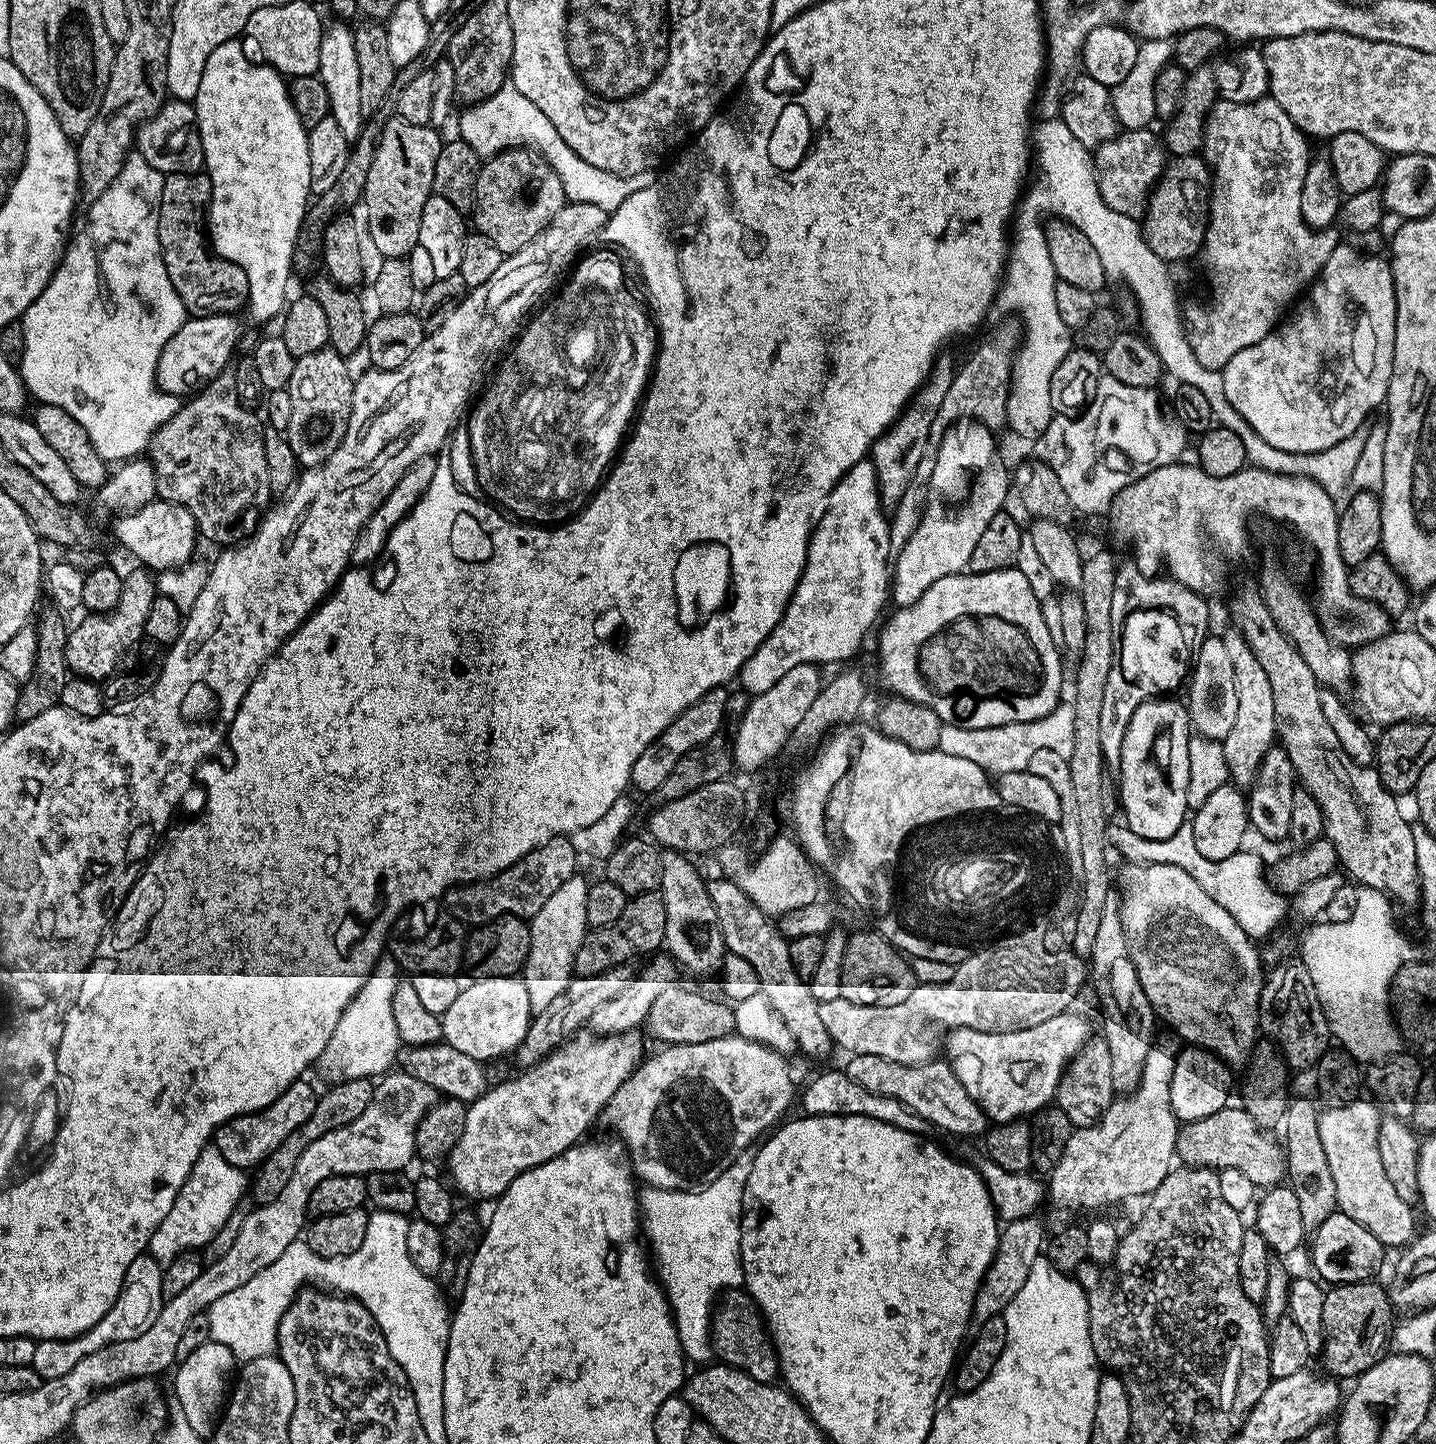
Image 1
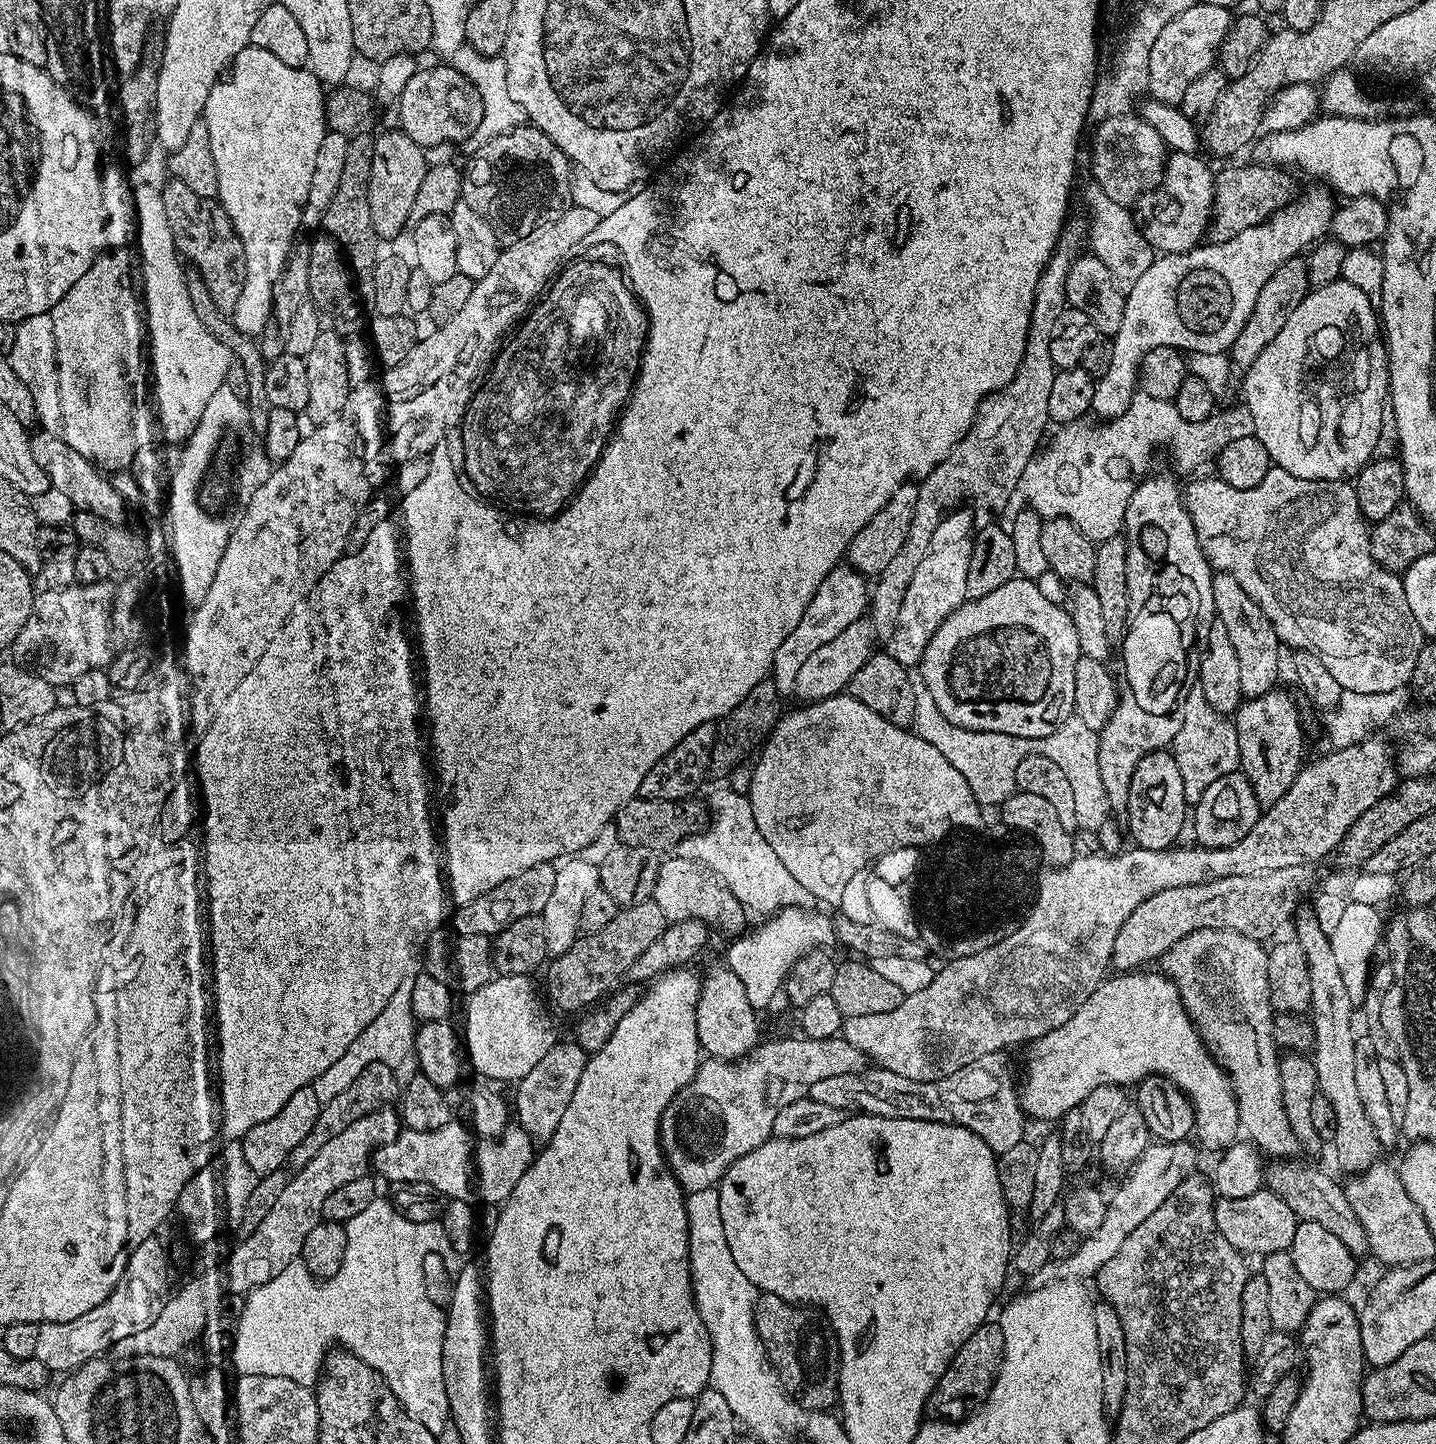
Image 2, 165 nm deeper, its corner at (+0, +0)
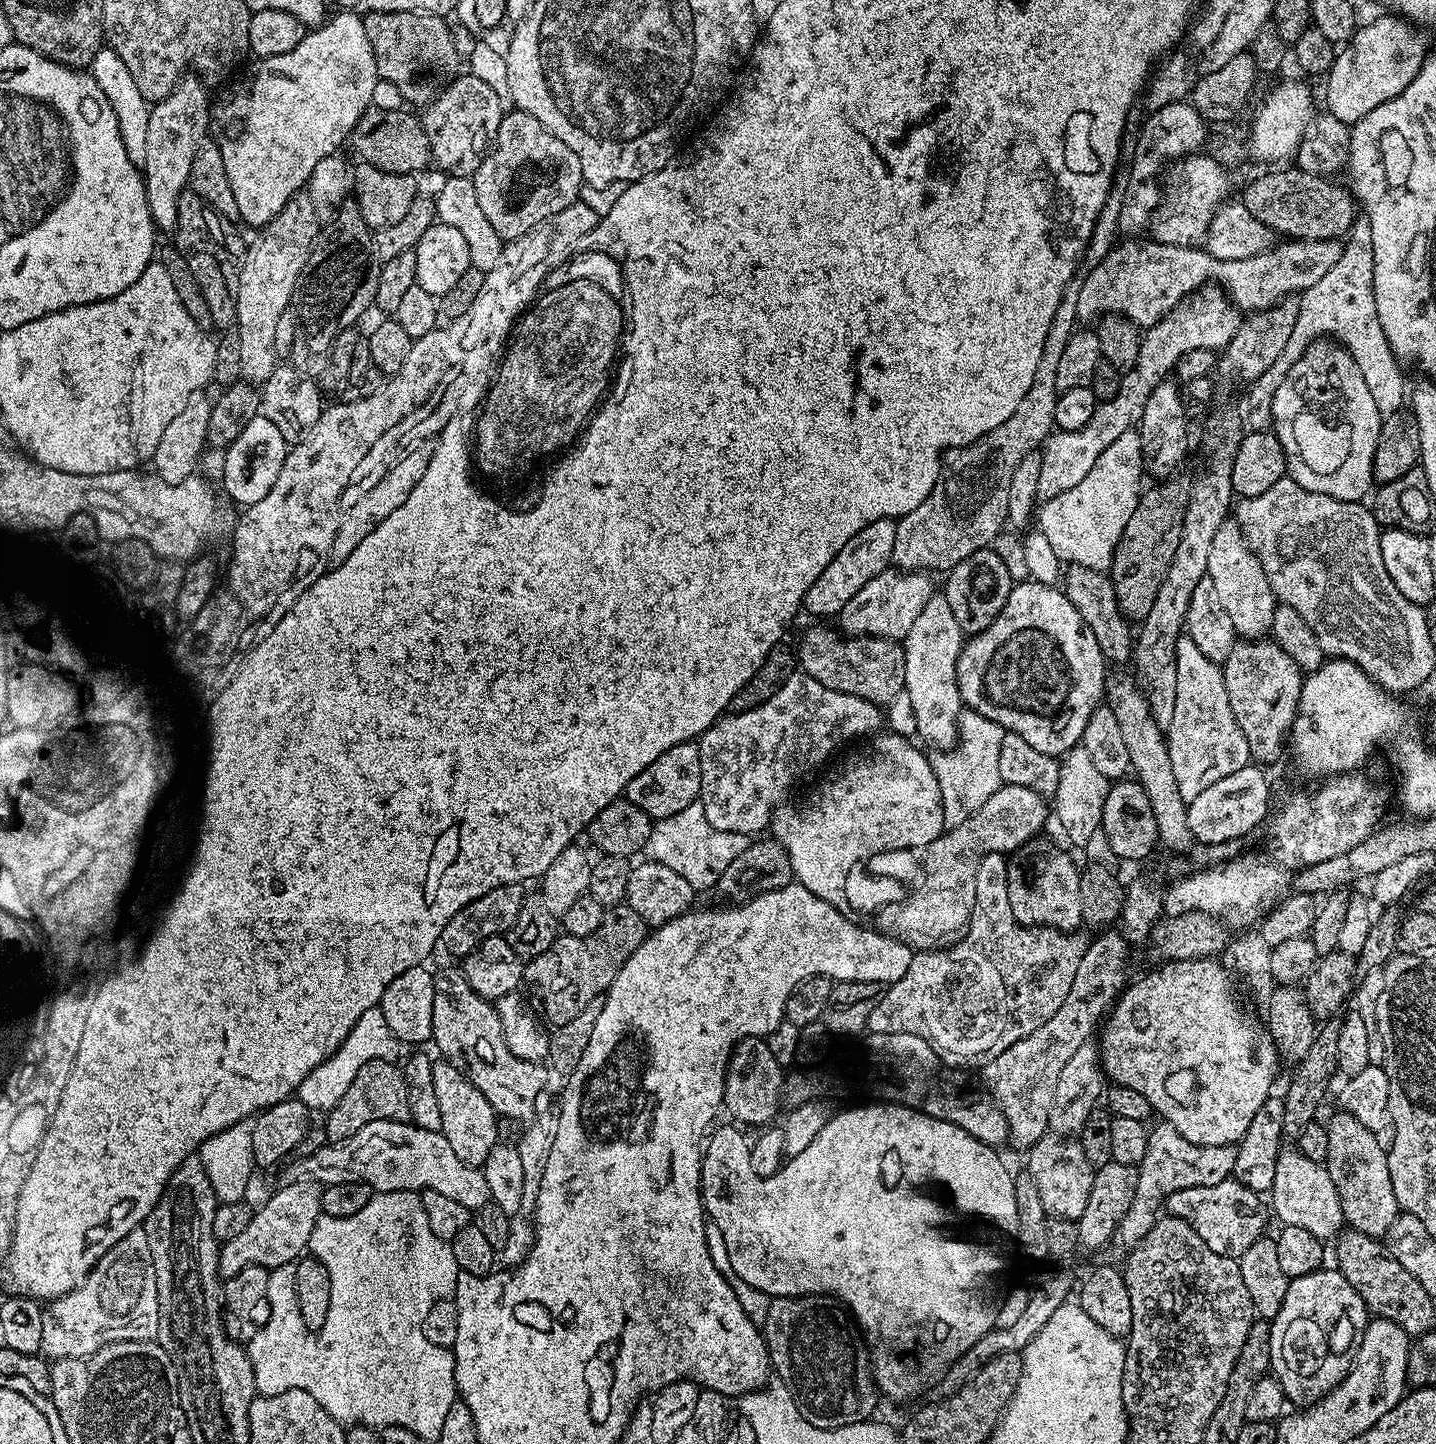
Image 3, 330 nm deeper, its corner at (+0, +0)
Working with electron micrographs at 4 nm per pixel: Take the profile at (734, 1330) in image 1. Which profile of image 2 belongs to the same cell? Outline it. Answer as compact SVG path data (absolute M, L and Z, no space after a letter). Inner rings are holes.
M760 1292L756 1297L754 1326L768 1352L769 1364L796 1404L807 1412L835 1409L840 1398L840 1344L831 1323L811 1307L791 1304L778 1298L778 1294Z

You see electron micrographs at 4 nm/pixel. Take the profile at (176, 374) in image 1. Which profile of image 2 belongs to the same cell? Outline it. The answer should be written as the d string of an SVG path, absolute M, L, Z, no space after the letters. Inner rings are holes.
M255 46L244 48L234 57L226 75L216 81L216 85L210 90L210 98L206 98L203 120L206 122L206 130L210 134L210 154L214 154L214 166L218 170L218 199L230 218L232 228L236 236L244 244L244 257L246 258L246 282L242 286L242 294L238 294L238 302L230 314L233 323L242 334L253 338L259 337L267 326L268 319L272 316L272 300L276 293L276 285L280 283L280 277L284 267L288 265L289 256L293 253L296 231L300 228L300 219L306 213L308 195L310 194L310 178L314 178L314 161L318 159L318 149L322 146L322 138L326 131L324 119L325 89L320 79L307 67L295 68L286 66L286 62L274 58L270 50L262 50Z

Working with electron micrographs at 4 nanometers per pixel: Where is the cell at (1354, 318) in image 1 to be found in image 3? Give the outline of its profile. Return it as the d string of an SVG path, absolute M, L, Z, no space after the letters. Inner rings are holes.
M1313 342L1302 354L1302 358L1284 377L1278 386L1277 393L1274 394L1272 408L1271 431L1276 433L1278 442L1282 442L1282 450L1288 459L1287 475L1298 486L1305 488L1307 492L1317 492L1318 494L1330 494L1330 498L1335 500L1363 501L1369 495L1373 487L1372 467L1374 466L1374 450L1378 446L1378 434L1380 433L1381 414L1378 406L1374 402L1374 394L1370 394L1370 386L1366 386L1366 378L1362 378L1362 370L1358 362L1348 353L1348 349L1336 342Z

